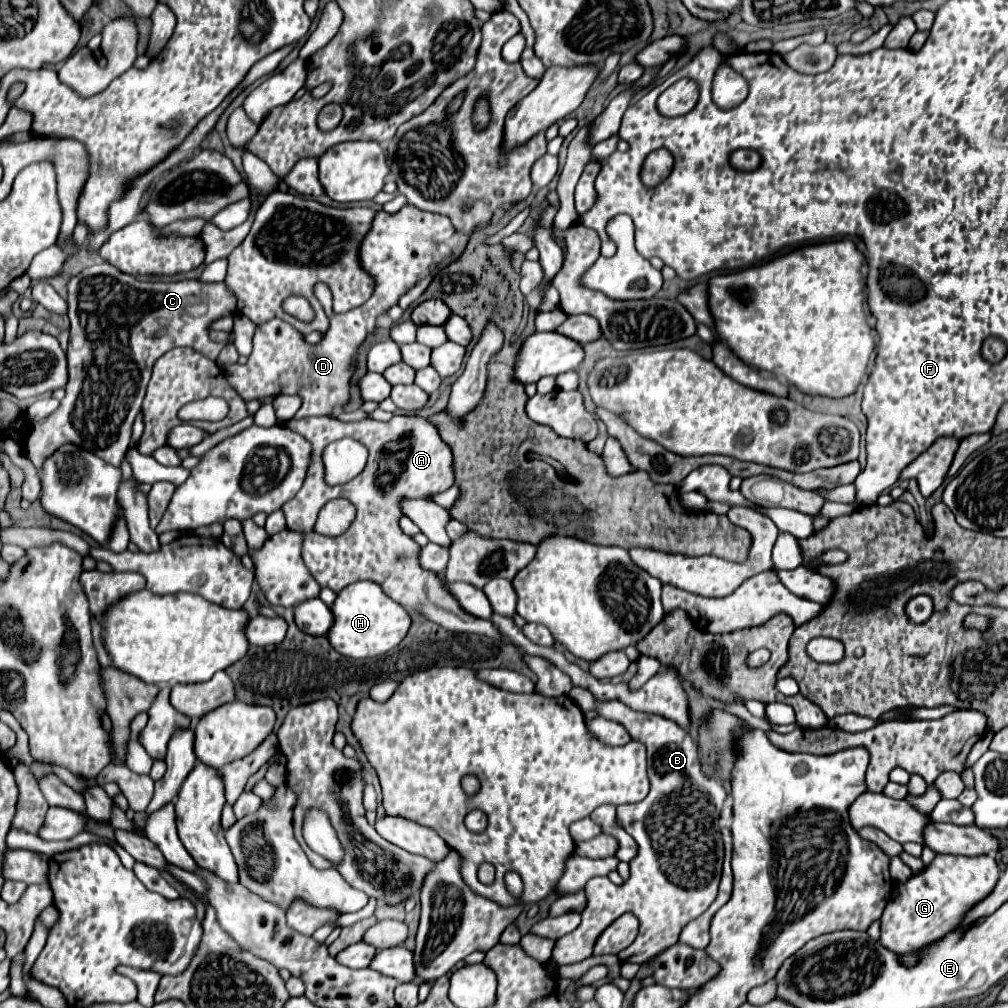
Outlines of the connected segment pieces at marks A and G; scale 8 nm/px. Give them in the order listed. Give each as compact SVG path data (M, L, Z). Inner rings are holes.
M394 415L388 423L382 421L358 421L344 423L334 417L306 417L306 419L290 419L286 423L292 431L300 433L312 445L310 467L304 479L302 489L294 499L284 503L282 511L288 523L288 529L304 531L304 563L314 575L320 587L330 587L340 593L350 583L368 579L382 587L384 593L390 595L402 607L412 607L428 621L444 627L452 633L476 633L486 635L498 641L504 641L502 633L490 619L480 619L460 607L456 597L448 591L446 581L442 581L436 573L422 569L420 565L420 545L400 529L398 521L402 517L402 499L428 499L432 495L442 493L454 485L454 465L450 445L438 433L438 427L430 423L428 417L418 415ZM336 439L358 439L368 447L368 463L364 471L344 485L328 485L324 481L322 471L322 451L328 443ZM346 497L356 507L356 519L350 529L338 537L324 537L312 531L316 523L316 515L320 507L334 499Z
M936 855L928 867L902 883L896 895L888 901L882 913L880 943L902 955L932 943L932 939L940 939L948 931L956 929L976 903L992 893L994 885L998 883L998 875L998 865L988 855Z

